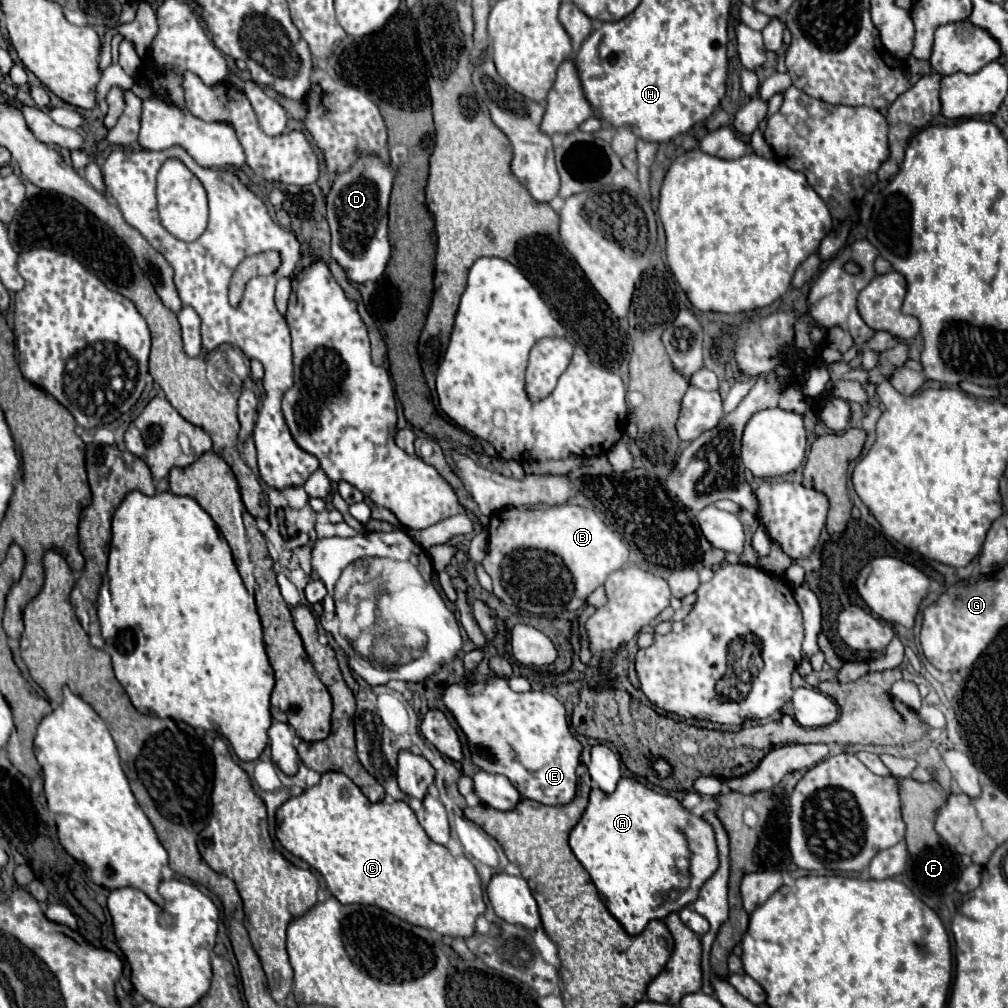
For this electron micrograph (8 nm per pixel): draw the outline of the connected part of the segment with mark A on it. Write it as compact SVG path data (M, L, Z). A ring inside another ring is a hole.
M622 777L612 795L606 795L600 789L592 789L590 803L582 819L570 833L570 847L576 859L592 877L606 909L622 923L622 927L630 935L638 935L650 921L664 919L666 915L694 903L702 883L708 881L712 873L718 869L718 851L712 827L704 819L688 813L674 797L666 794L656 793L632 777ZM678 855L690 855L692 859L688 877L680 877L674 867L674 857Z

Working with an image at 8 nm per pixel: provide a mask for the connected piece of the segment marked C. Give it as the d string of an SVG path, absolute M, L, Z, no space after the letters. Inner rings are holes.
M328 771L322 775L318 785L306 789L298 797L290 797L280 807L278 815L280 825L276 829L276 837L280 845L316 869L326 879L330 893L340 903L376 905L400 917L402 921L408 921L410 925L432 929L454 939L468 939L474 935L474 921L486 911L480 877L474 865L464 855L452 857L446 847L434 843L420 827L414 811L406 803L370 803L356 787L356 783L350 781L344 773Z

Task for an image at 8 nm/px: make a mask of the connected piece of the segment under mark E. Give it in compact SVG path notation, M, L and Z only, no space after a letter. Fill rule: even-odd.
M492 677L484 683L452 683L442 687L442 701L448 711L454 715L458 727L464 731L470 759L476 767L486 773L504 775L526 799L544 803L544 805L566 805L574 799L576 793L576 767L580 763L582 743L572 733L568 713L564 705L550 693L526 691L516 693L508 687L506 679Z

